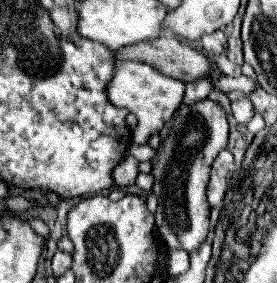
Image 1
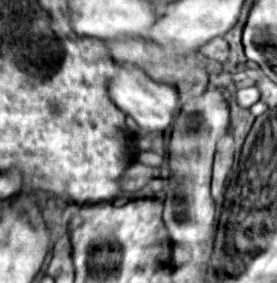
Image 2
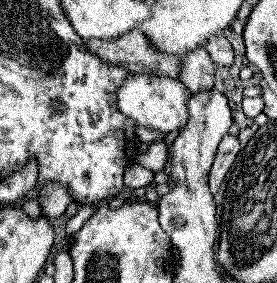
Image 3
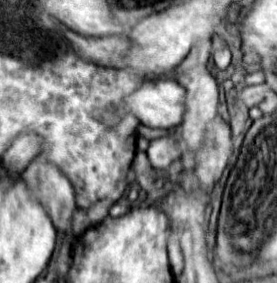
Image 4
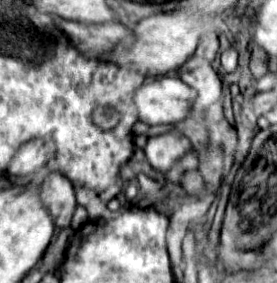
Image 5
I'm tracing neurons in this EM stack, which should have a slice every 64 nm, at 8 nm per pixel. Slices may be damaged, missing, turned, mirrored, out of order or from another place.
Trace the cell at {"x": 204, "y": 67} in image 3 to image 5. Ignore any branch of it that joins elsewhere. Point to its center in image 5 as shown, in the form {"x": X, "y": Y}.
{"x": 208, "y": 45}

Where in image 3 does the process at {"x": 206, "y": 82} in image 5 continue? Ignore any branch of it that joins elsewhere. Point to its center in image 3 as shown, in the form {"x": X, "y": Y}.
{"x": 187, "y": 212}

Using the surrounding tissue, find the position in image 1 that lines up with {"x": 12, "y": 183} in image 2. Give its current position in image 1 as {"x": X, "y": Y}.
{"x": 4, "y": 183}

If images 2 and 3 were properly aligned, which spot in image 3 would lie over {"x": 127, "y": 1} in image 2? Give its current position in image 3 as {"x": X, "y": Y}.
{"x": 131, "y": 0}

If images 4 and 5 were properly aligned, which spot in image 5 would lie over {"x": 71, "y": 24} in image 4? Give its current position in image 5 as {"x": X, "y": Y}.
{"x": 71, "y": 15}

